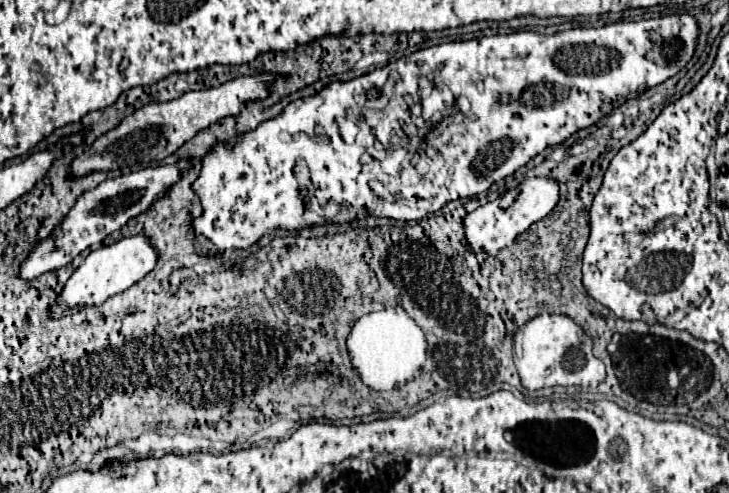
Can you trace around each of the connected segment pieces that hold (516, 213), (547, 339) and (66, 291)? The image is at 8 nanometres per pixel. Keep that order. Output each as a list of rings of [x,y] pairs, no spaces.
[[[549,177],[525,179],[519,187],[509,189],[503,197],[489,201],[487,205],[475,209],[465,217],[465,241],[473,251],[497,253],[499,249],[511,245],[515,237],[527,231],[535,221],[545,219],[559,201],[559,183]]]
[[[543,313],[521,325],[515,333],[515,365],[525,389],[555,385],[597,387],[605,379],[605,365],[593,355],[591,337],[567,315]]]
[[[145,235],[125,237],[119,243],[113,243],[113,245],[101,247],[97,251],[91,251],[89,257],[77,267],[77,271],[65,283],[61,297],[53,305],[53,315],[61,317],[61,315],[67,315],[67,313],[75,311],[77,307],[83,307],[83,305],[103,303],[111,295],[117,295],[117,293],[129,289],[131,285],[139,283],[149,271],[155,269],[157,259],[159,259],[159,253],[157,253],[155,245],[151,243],[151,239],[145,237]]]

